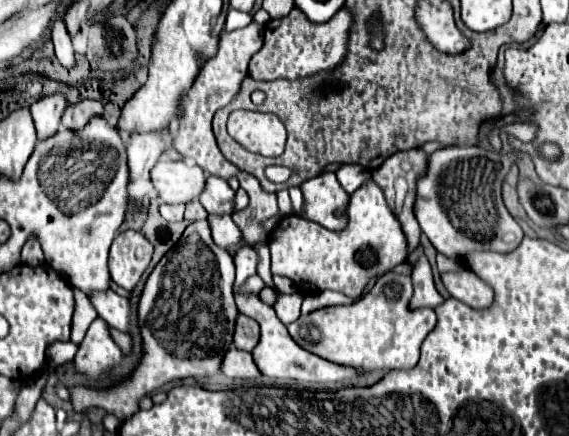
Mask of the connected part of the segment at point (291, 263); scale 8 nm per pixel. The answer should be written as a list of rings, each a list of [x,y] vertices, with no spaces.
[[[371,179],[351,195],[351,201],[349,201],[349,207],[345,213],[349,217],[349,225],[343,231],[323,229],[323,227],[319,227],[319,223],[307,221],[299,215],[281,217],[279,227],[275,227],[275,231],[271,231],[271,235],[267,239],[267,245],[271,251],[271,273],[289,277],[299,291],[307,289],[307,287],[311,291],[331,289],[331,291],[339,291],[347,297],[359,297],[371,277],[383,275],[389,269],[393,269],[395,265],[407,261],[407,239],[403,237],[401,225],[399,225],[397,217],[391,213],[383,191],[379,187],[375,187],[375,183]]]

